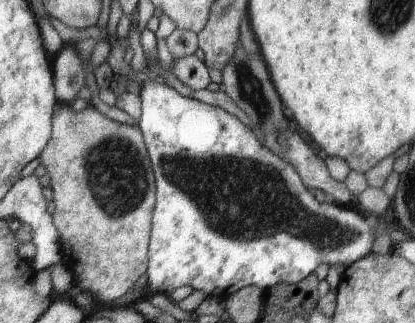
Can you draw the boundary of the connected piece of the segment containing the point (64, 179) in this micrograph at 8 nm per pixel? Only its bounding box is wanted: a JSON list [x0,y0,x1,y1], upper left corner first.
[38,102,156,306]

